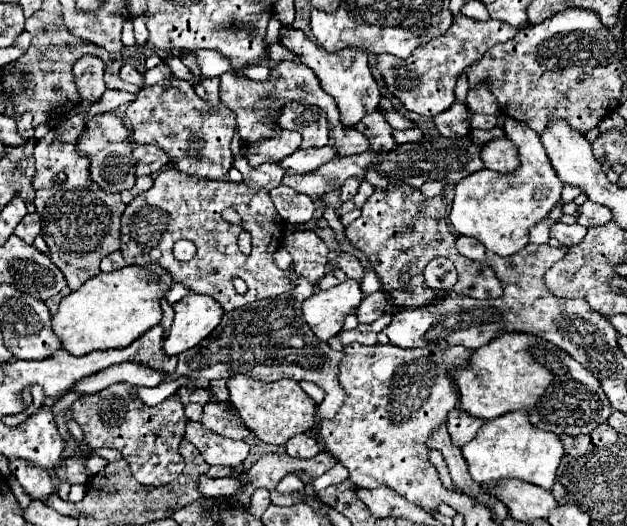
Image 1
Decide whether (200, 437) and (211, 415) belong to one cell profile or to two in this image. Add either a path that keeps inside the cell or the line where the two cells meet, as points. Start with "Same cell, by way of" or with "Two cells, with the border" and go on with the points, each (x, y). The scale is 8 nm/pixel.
Two cells, with the border (200, 422), (210, 432), (215, 432), (220, 436), (234, 440), (245, 440)

